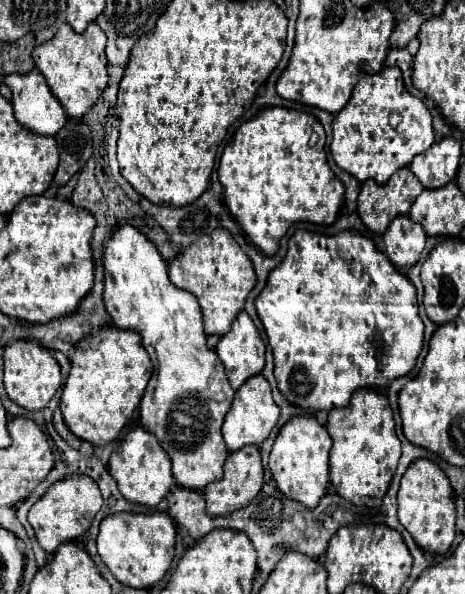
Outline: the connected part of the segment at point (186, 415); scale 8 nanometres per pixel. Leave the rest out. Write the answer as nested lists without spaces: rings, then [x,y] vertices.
[[[122,225],[108,239],[108,245],[104,249],[104,303],[112,325],[118,329],[136,331],[142,337],[144,349],[150,355],[156,355],[158,361],[140,403],[142,427],[156,435],[162,449],[170,457],[176,483],[180,487],[204,491],[208,483],[222,479],[222,467],[228,457],[228,449],[222,439],[220,427],[234,399],[234,389],[226,379],[222,361],[218,359],[216,351],[212,351],[206,343],[206,331],[198,301],[188,291],[182,291],[170,283],[166,273],[166,261],[158,253],[156,245],[150,243],[132,225]]]

